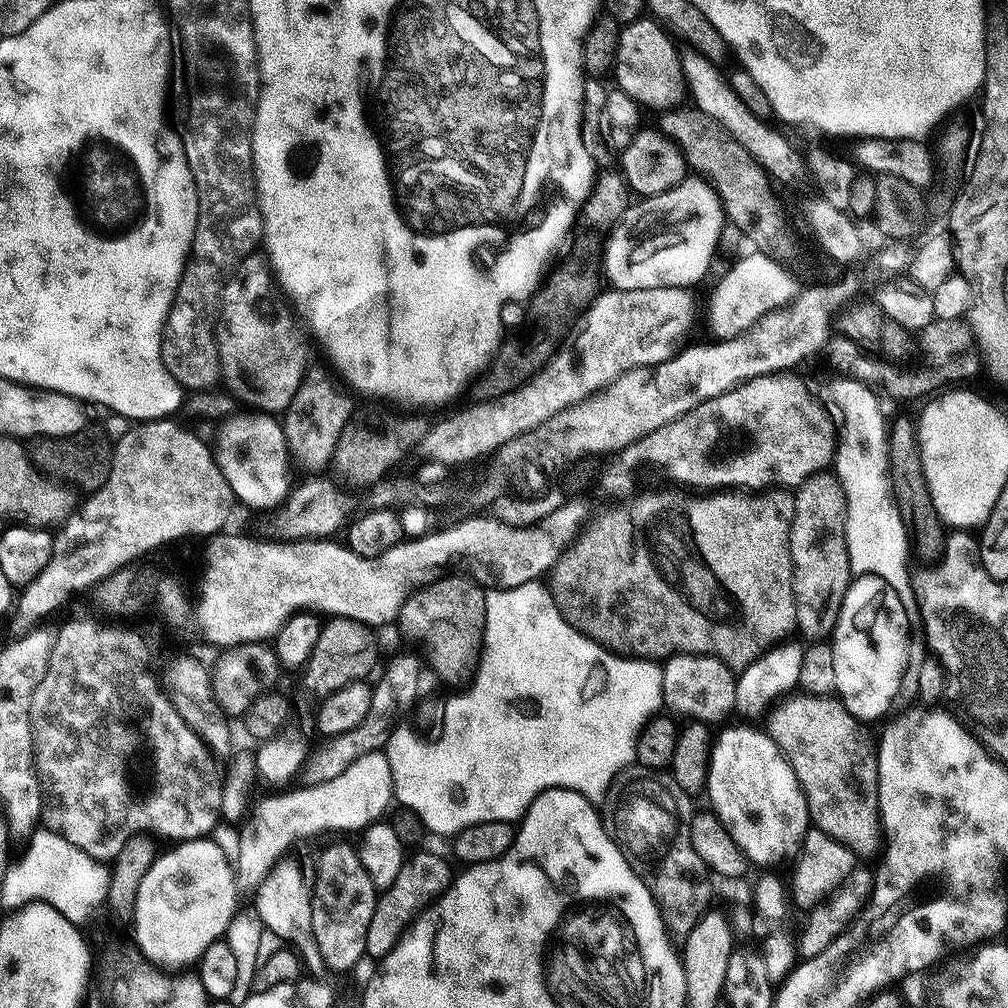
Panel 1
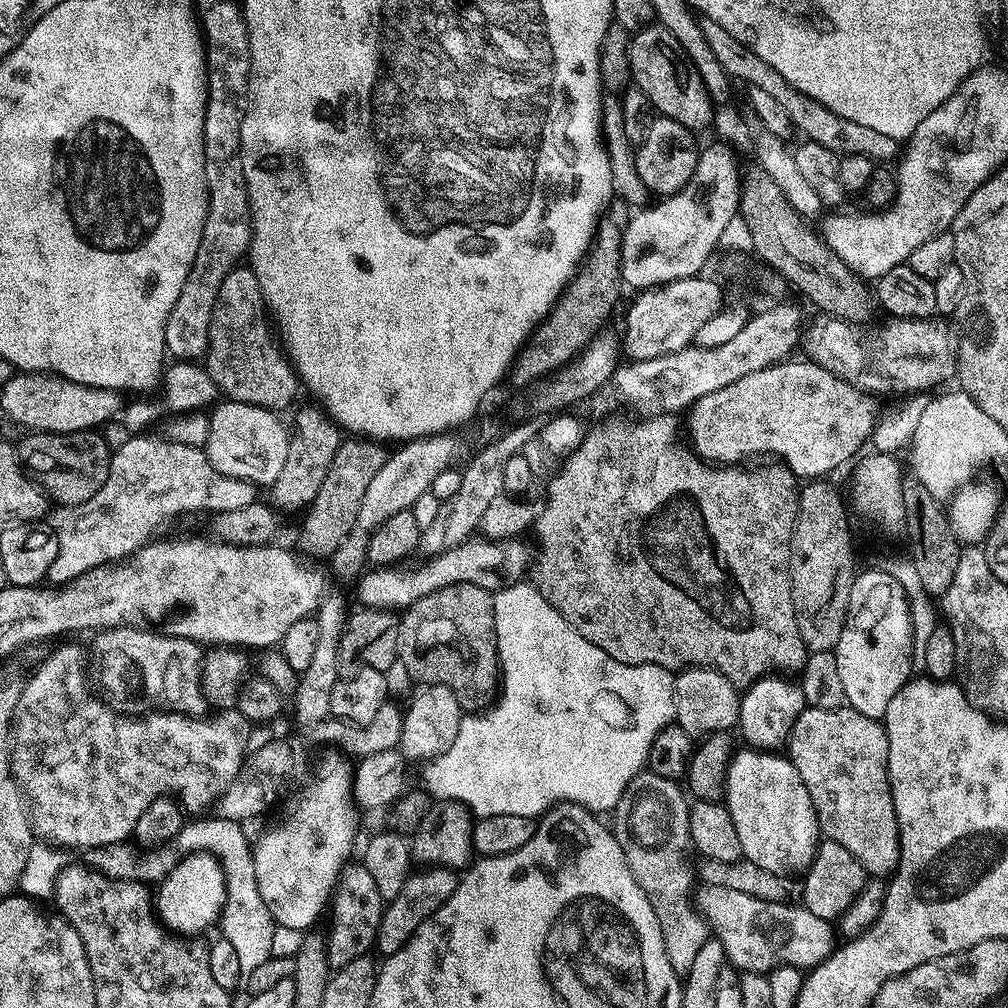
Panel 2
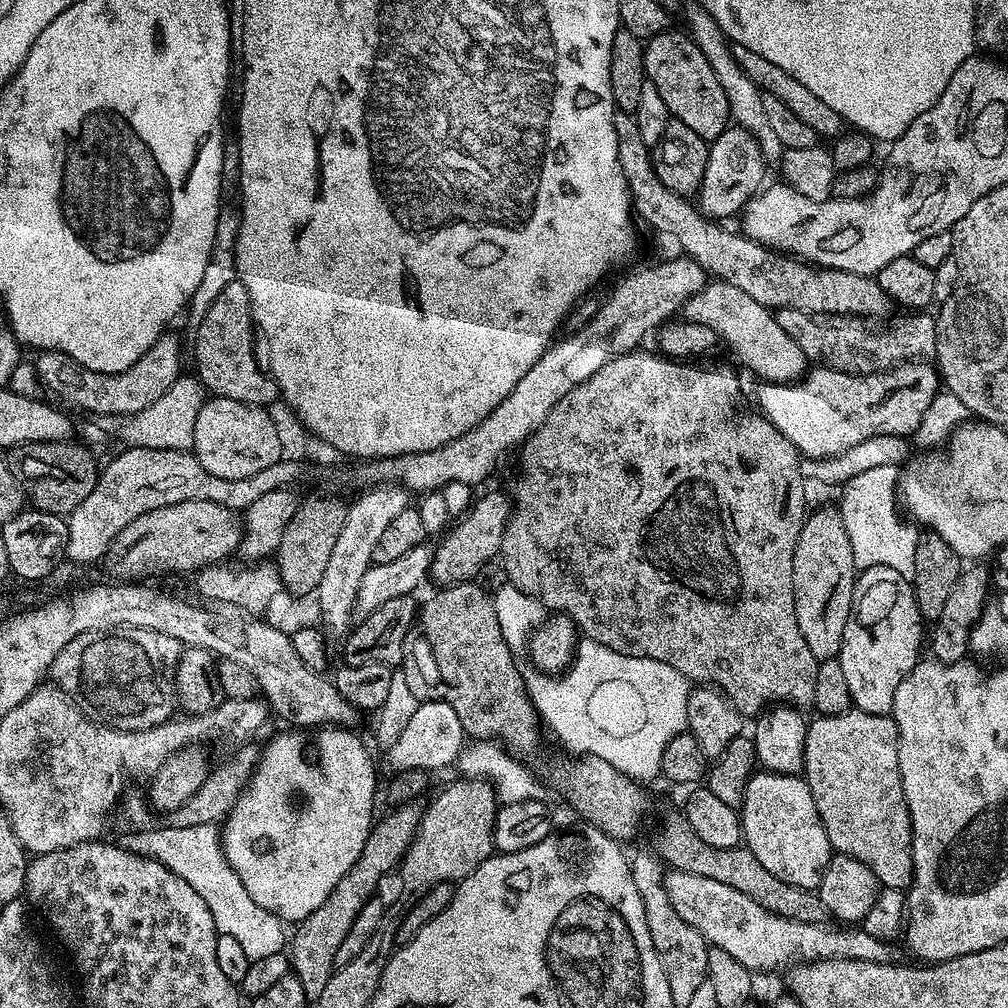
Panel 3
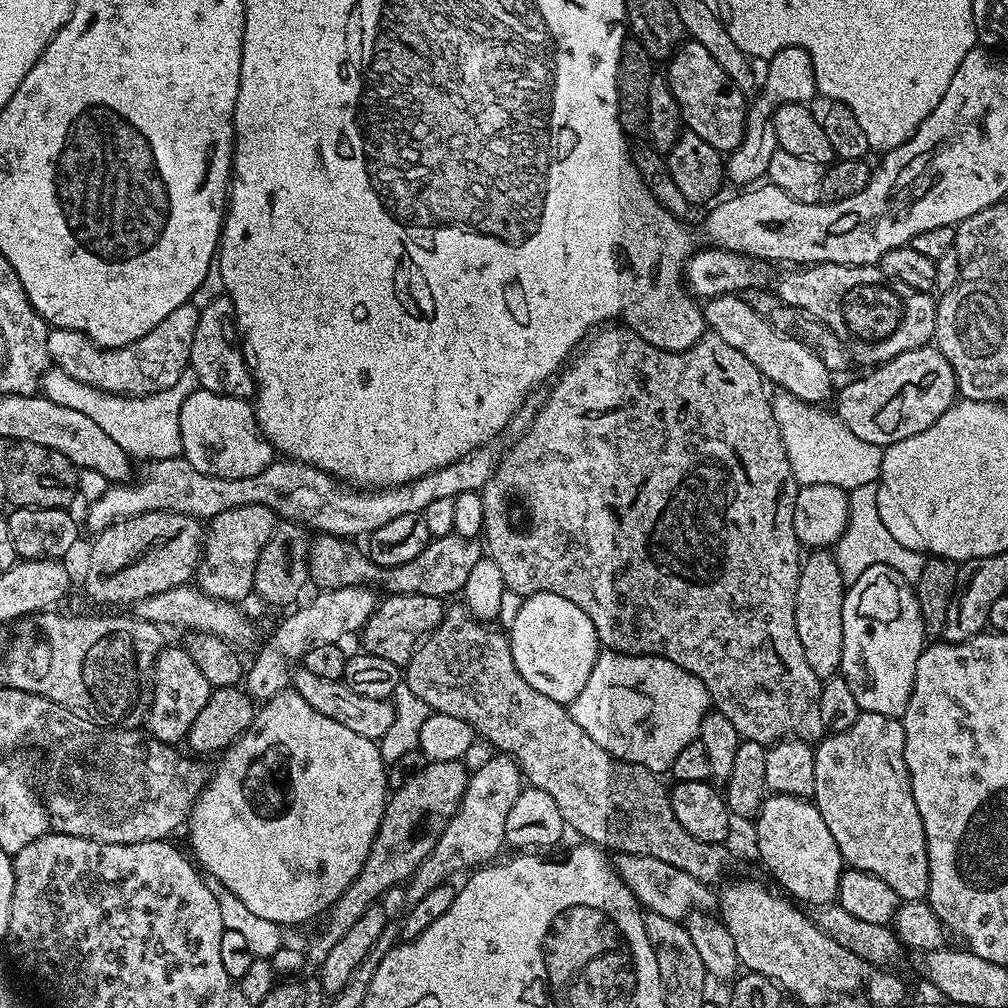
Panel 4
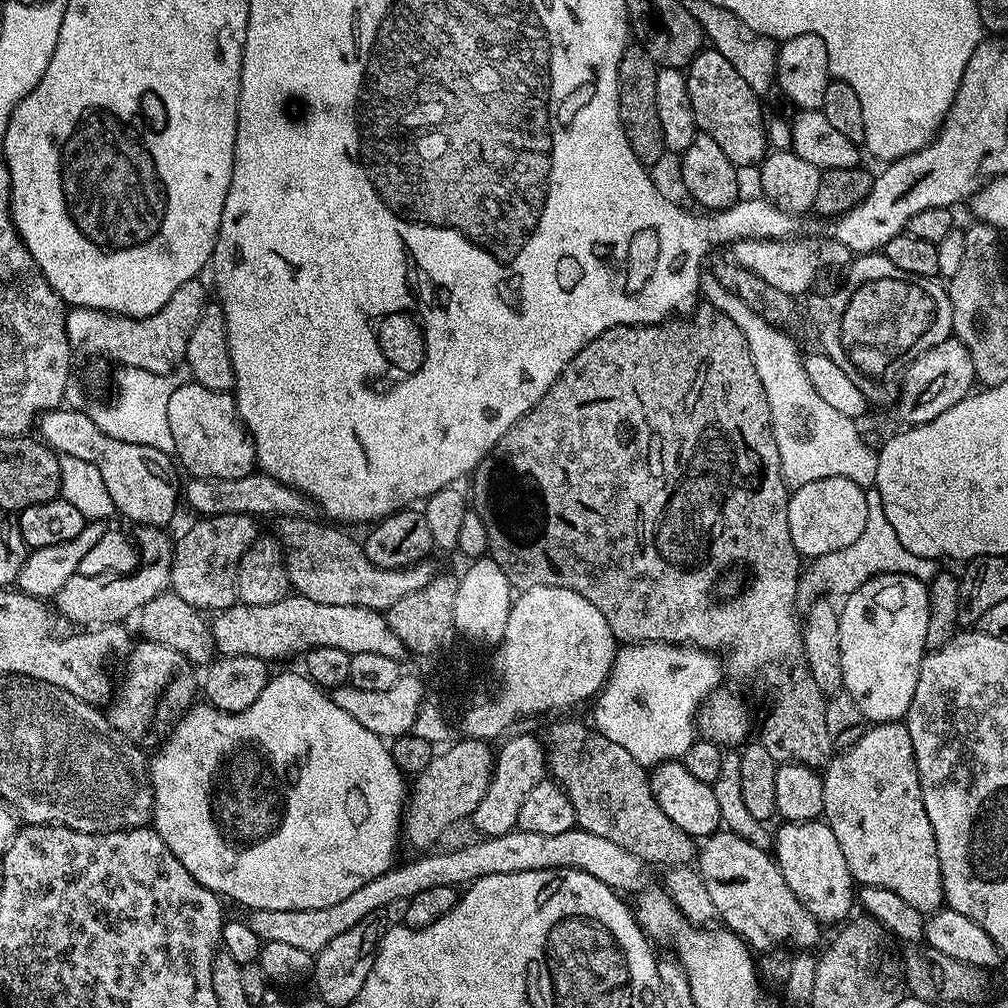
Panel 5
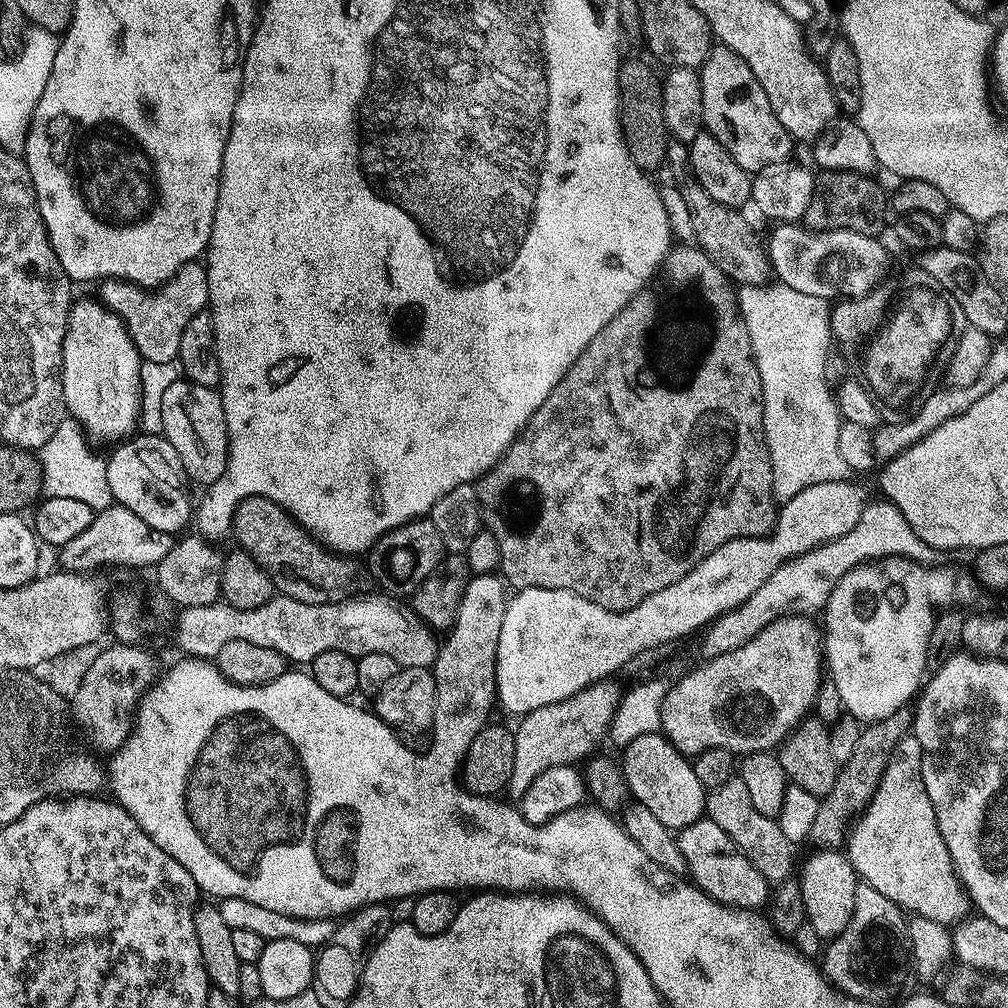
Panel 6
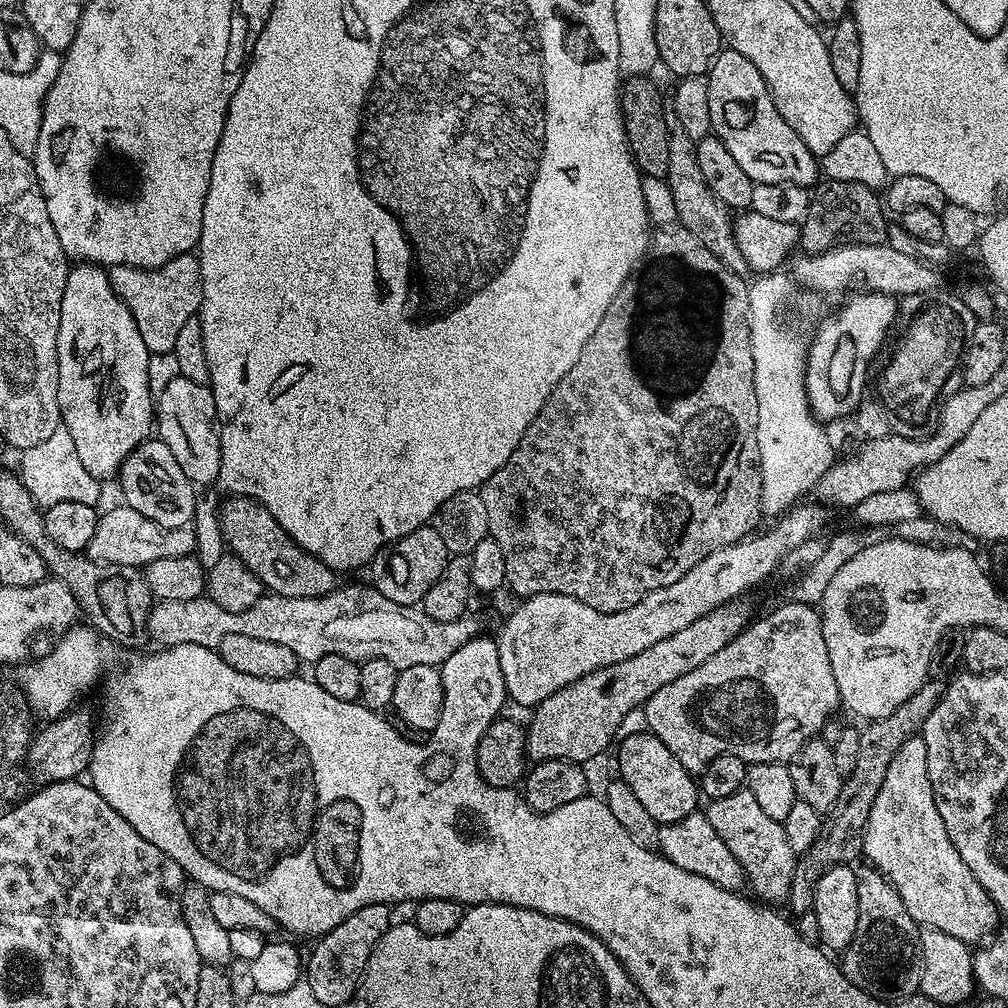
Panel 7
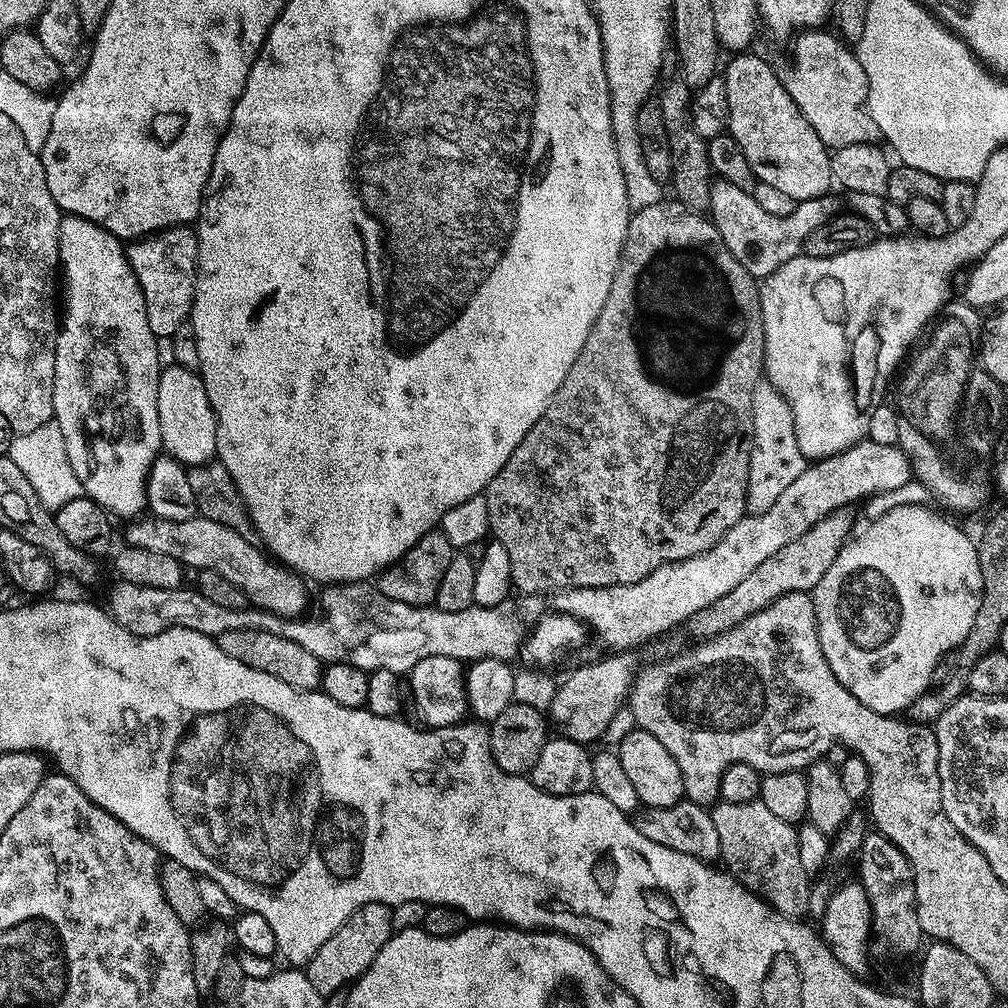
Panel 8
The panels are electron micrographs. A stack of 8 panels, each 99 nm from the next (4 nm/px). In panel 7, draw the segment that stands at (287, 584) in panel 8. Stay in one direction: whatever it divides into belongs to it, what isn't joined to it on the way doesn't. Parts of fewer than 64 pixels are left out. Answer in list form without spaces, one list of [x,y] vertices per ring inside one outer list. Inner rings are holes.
[[[119,506],[106,511],[100,517],[100,525],[96,527],[94,538],[90,538],[86,553],[94,560],[102,563],[116,563],[118,566],[132,566],[143,569],[145,564],[158,558],[182,558],[193,555],[197,550],[196,536],[191,527],[167,528],[158,526],[158,522],[150,522],[138,510],[127,506]]]

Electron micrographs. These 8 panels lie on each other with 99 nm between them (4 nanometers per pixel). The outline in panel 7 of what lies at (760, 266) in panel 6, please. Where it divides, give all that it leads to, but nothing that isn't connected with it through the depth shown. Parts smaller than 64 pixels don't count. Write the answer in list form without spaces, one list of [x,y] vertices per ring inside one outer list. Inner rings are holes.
[[[665,111],[664,117],[670,142],[670,170],[666,179],[670,186],[670,194],[674,194],[674,206],[679,223],[683,227],[689,228],[727,268],[741,274],[747,273],[749,271],[748,263],[742,256],[742,250],[738,248],[738,242],[734,238],[733,213],[716,197],[714,190],[710,190],[710,186],[706,186],[706,178],[702,178],[702,170],[698,170],[696,141],[690,138],[690,134],[686,134],[686,130],[678,122],[675,112]]]

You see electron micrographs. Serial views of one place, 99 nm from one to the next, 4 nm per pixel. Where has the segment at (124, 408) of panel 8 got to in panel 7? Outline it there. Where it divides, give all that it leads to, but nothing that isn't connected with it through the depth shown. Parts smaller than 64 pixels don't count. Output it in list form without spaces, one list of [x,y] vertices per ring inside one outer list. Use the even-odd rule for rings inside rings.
[[[77,263],[69,271],[66,290],[62,294],[62,318],[58,326],[58,402],[63,427],[70,430],[78,458],[91,476],[101,482],[115,477],[124,459],[138,445],[149,439],[154,428],[154,394],[148,385],[150,355],[142,334],[134,322],[134,314],[112,288],[108,273],[101,265]]]

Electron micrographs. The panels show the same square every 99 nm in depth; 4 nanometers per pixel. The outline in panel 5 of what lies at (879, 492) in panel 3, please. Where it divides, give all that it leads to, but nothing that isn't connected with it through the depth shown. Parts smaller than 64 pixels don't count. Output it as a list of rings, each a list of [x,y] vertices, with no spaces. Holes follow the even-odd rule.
[[[875,490],[868,492],[868,513],[866,527],[856,541],[850,542],[846,550],[834,550],[834,554],[822,554],[811,561],[812,569],[805,571],[796,587],[796,598],[801,605],[807,606],[813,600],[827,594],[829,597],[846,598],[854,590],[858,590],[873,576],[881,576],[887,572],[897,572],[903,576],[912,576],[915,580],[932,581],[938,571],[937,561],[922,558],[918,554],[910,554],[902,542],[898,542],[898,534],[894,534],[894,526],[886,522],[884,507],[880,495]]]

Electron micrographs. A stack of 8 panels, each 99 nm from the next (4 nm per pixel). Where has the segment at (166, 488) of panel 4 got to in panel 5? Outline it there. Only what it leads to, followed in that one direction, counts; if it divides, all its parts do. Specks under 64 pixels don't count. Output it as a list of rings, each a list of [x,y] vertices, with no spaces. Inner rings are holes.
[[[253,474],[246,478],[214,478],[213,480],[187,481],[189,484],[182,488],[182,496],[188,499],[188,504],[194,511],[200,512],[201,517],[217,516],[218,514],[246,514],[253,518],[260,516],[303,516],[310,508],[309,501],[303,492],[276,480],[273,476]]]

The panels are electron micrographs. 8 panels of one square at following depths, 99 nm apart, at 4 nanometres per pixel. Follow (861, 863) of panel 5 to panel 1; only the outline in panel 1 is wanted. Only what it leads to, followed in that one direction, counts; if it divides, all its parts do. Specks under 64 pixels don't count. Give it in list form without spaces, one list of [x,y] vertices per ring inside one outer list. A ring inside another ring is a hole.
[[[796,695],[781,699],[767,713],[766,731],[798,778],[808,803],[808,819],[815,828],[846,845],[858,858],[875,857],[882,848],[882,829],[878,806],[878,766],[873,741],[872,744],[868,741],[867,734],[860,729],[863,728],[861,721],[854,719],[839,699],[832,696]]]

